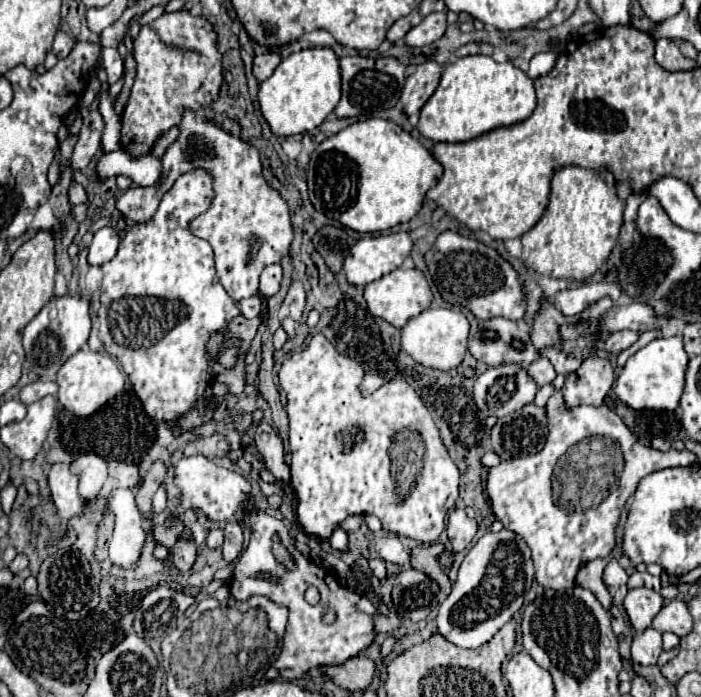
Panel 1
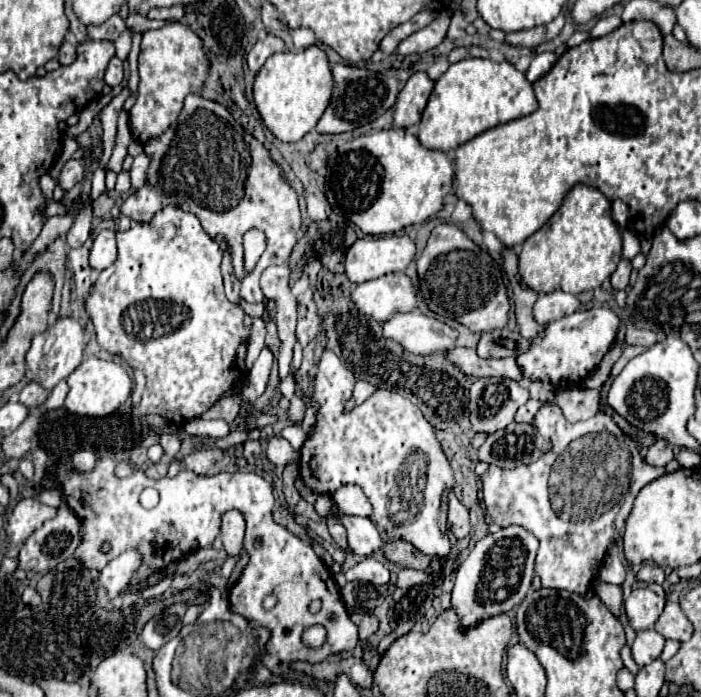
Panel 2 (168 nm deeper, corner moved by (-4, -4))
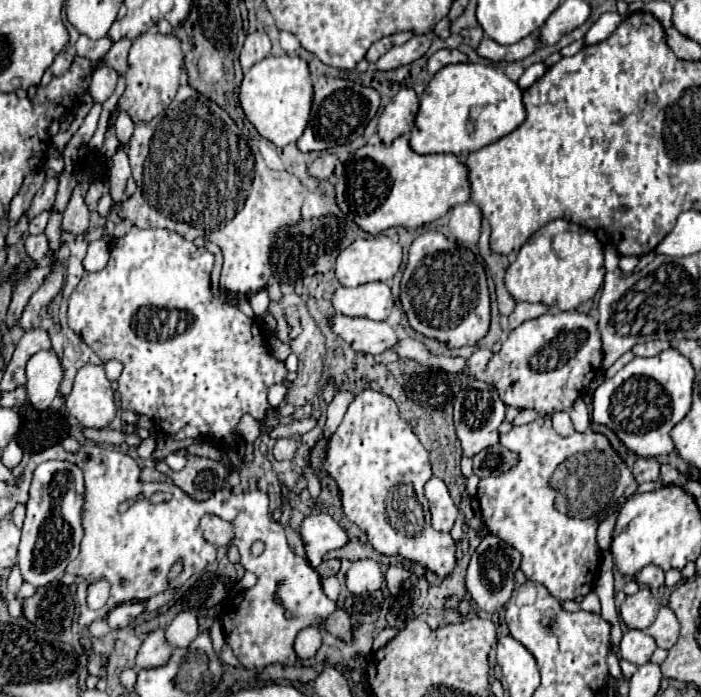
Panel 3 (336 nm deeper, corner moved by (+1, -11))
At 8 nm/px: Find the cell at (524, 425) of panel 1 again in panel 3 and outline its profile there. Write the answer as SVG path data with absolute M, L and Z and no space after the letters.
M500 442L484 448L474 458L474 474L484 476L500 476L504 472L510 472L518 464L518 456L514 452L508 452Z

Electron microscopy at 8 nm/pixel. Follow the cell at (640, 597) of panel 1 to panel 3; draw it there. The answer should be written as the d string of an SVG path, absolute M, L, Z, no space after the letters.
M642 586L634 596L626 596L620 606L620 616L630 630L646 630L656 620L658 608L660 602L646 586Z

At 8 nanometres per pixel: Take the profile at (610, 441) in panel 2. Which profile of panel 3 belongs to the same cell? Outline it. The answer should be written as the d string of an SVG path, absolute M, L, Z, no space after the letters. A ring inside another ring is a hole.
M548 416L524 426L514 426L508 434L500 436L500 444L520 454L520 462L514 470L502 476L480 480L478 498L482 522L494 536L522 552L520 570L528 580L544 584L558 600L576 600L586 596L592 592L600 560L596 528L606 516L616 512L618 506L636 494L638 482L604 434L588 430L574 432L572 436L564 438L552 428ZM578 452L588 454L588 460L594 460L594 484L588 476L588 498L582 498L582 512L568 516L554 508L556 494L548 480L566 458Z

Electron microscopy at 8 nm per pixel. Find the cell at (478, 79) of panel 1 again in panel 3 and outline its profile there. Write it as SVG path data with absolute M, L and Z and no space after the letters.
M471 62L450 64L432 78L420 96L420 110L410 136L410 146L418 154L466 156L510 134L524 118L522 90L500 67Z

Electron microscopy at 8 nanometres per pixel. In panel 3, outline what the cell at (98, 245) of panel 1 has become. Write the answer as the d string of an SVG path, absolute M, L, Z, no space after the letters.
M94 240L88 244L88 254L84 258L84 270L86 272L100 272L106 268L110 256L110 246L106 240Z

